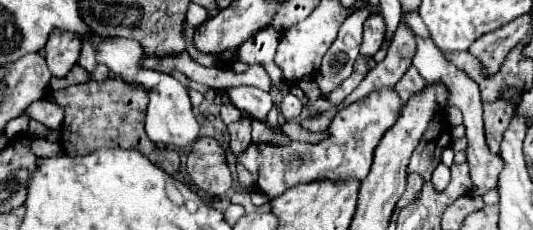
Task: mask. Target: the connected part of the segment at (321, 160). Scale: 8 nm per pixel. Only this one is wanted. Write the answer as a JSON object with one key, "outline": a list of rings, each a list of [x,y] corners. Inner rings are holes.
{"outline":[[[392,88],[374,92],[348,108],[340,110],[330,126],[328,138],[318,144],[300,144],[292,142],[286,146],[248,146],[248,150],[238,158],[250,174],[254,176],[254,186],[268,198],[276,198],[292,186],[314,182],[314,180],[358,180],[362,182],[372,166],[374,148],[378,146],[384,132],[396,122],[400,110],[398,94]],[[338,166],[338,168],[336,168]]]}

